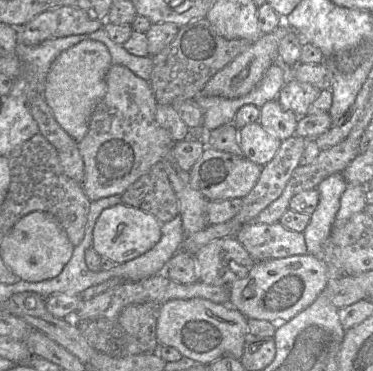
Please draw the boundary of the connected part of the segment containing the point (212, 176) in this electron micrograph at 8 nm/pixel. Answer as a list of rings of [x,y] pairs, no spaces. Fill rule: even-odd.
[[[207,146],[201,157],[191,168],[190,182],[209,201],[233,198],[244,198],[257,183],[262,166],[253,163],[246,157],[216,150]]]

